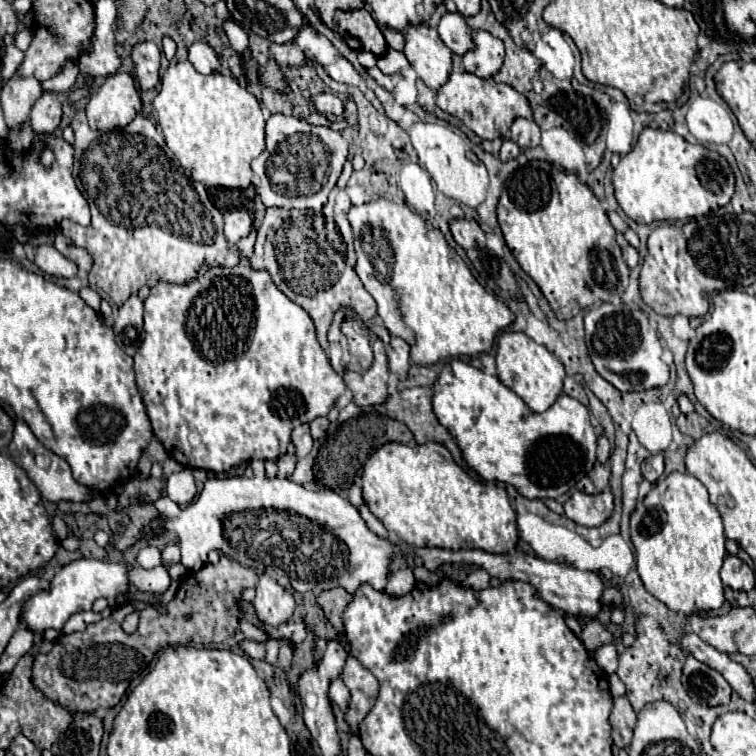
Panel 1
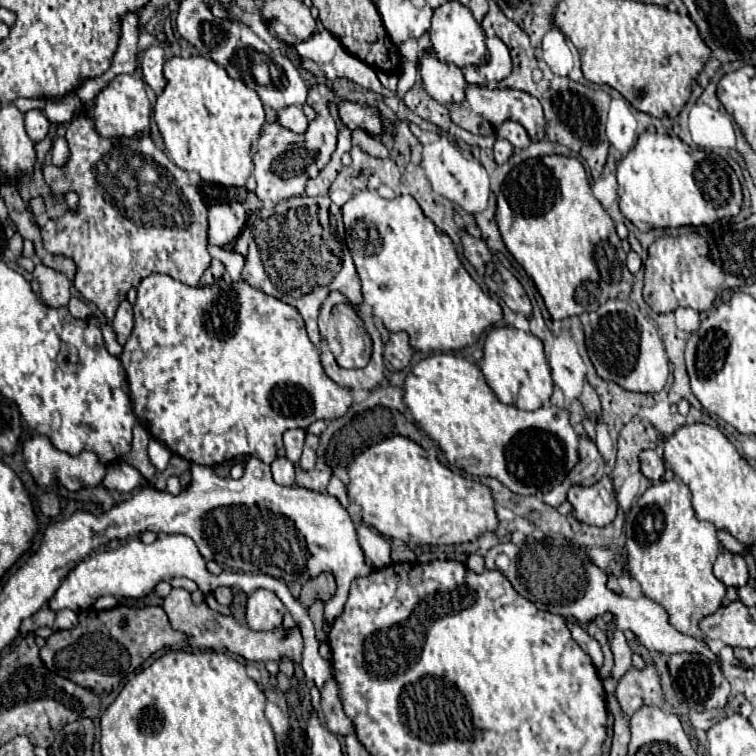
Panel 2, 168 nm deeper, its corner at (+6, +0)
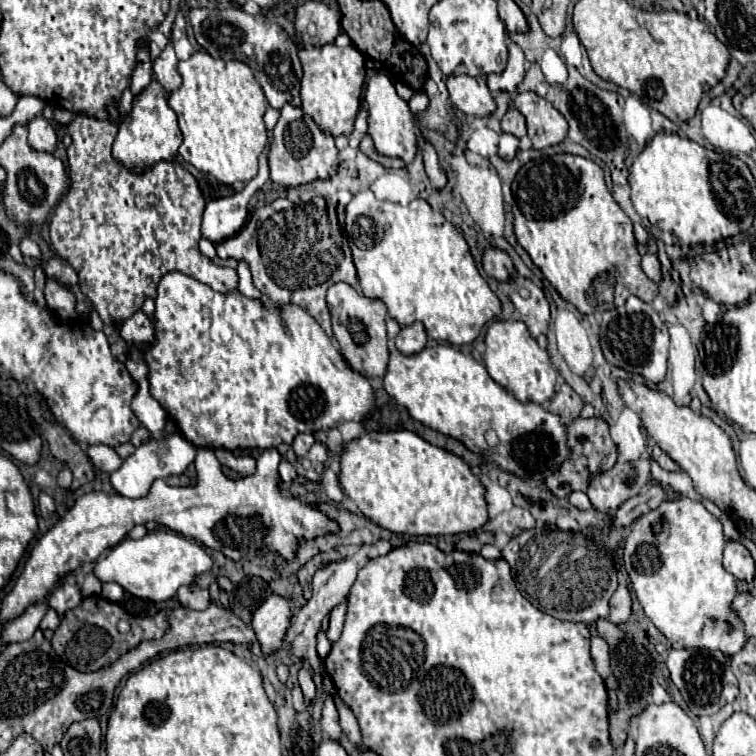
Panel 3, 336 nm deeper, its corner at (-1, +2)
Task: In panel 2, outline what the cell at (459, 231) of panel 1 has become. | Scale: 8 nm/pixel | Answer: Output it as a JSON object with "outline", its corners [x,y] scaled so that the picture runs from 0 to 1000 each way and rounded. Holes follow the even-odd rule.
{"outline":[[[611,307],[608,317],[611,317],[614,339],[616,339],[616,344],[619,344],[627,354],[648,347],[651,336],[648,336],[648,331],[646,331],[646,325],[643,325],[643,320],[640,320],[638,315],[627,315],[627,312],[622,312],[619,307]]]}

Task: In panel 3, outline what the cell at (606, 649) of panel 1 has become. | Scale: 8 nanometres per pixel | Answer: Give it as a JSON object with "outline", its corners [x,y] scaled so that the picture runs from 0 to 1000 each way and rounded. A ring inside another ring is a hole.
{"outline":[[[792,841],[782,844],[782,868],[784,868],[784,876],[790,881],[790,889],[798,897],[803,897],[808,892],[808,886],[806,886],[806,854],[798,844],[792,844]]]}

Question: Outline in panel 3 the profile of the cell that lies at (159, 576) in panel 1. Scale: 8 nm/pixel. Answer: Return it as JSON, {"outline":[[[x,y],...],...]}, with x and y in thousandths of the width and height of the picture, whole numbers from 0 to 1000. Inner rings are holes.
{"outline":[[[242,775],[234,786],[234,794],[253,807],[271,807],[276,802],[276,780],[266,775]]]}

